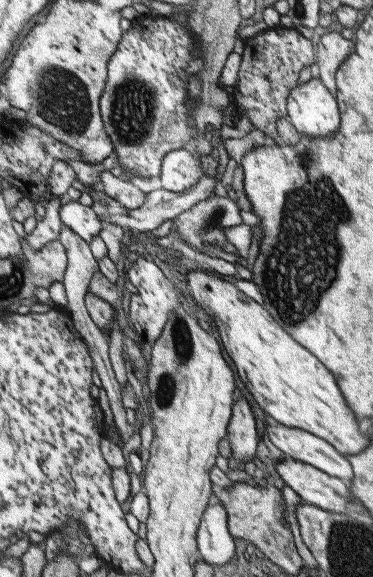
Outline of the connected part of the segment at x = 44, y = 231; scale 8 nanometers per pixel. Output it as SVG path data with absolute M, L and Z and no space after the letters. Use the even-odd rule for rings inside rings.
M49 197L49 202L45 208L45 217L41 221L37 221L36 229L24 239L25 242L33 246L34 252L46 248L48 243L53 240L61 240L65 227L60 215L61 207L58 197Z

